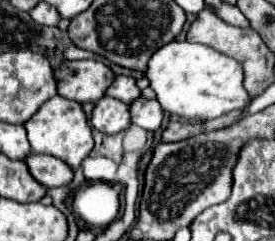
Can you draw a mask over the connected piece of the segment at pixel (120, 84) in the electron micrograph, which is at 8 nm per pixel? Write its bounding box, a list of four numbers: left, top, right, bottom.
[105,75,141,103]

